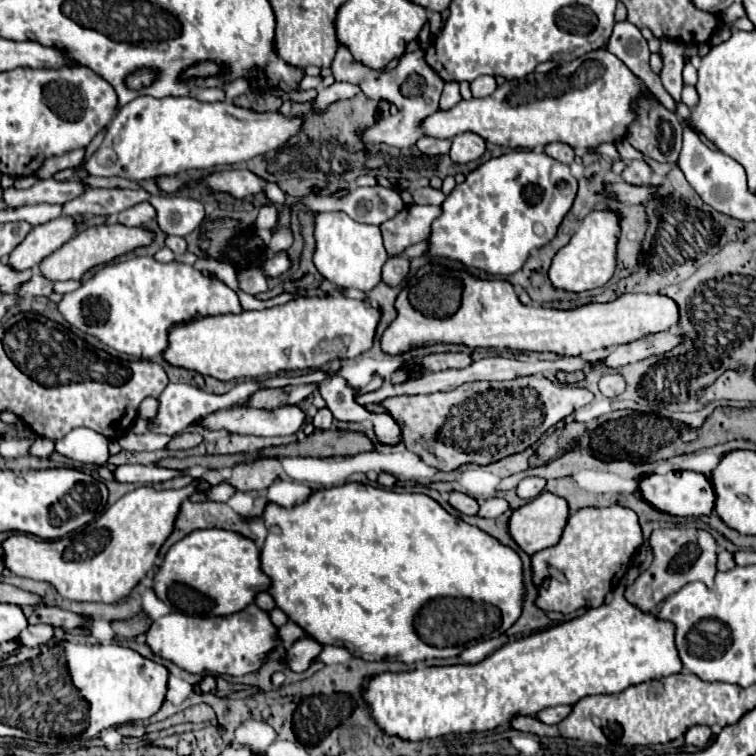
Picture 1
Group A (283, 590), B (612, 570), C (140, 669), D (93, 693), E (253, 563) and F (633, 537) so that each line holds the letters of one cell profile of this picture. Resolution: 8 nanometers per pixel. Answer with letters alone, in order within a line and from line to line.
A
B F
C D
E

